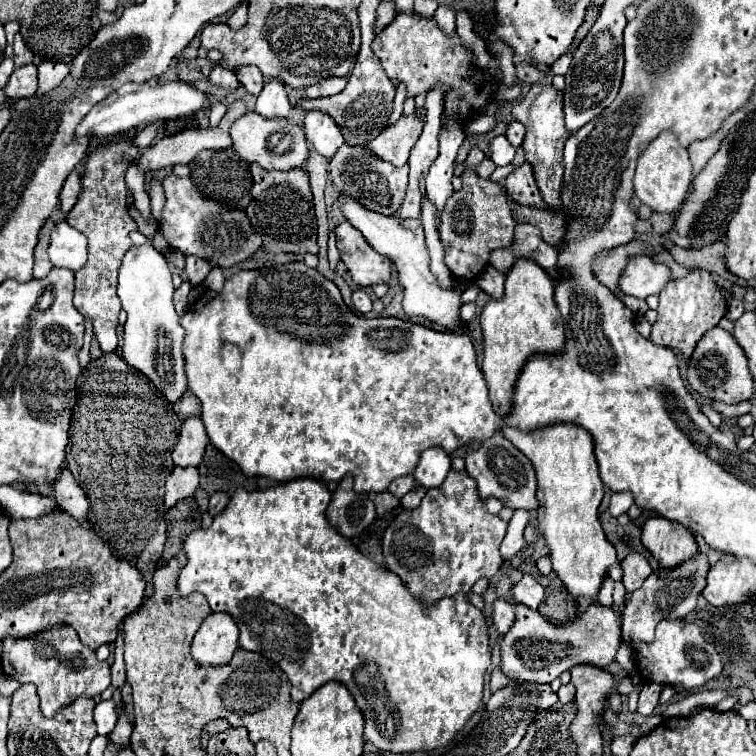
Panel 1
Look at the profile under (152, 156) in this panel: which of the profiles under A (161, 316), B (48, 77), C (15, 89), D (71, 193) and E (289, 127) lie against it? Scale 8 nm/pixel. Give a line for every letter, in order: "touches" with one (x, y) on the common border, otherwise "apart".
A: apart
B: apart
C: apart
D: apart
E: touches (230, 128)

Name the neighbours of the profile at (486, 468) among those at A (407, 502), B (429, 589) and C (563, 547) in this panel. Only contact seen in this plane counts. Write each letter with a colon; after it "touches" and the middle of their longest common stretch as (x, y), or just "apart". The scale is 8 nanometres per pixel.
A: apart
B: touches (476, 484)
C: touches (530, 461)

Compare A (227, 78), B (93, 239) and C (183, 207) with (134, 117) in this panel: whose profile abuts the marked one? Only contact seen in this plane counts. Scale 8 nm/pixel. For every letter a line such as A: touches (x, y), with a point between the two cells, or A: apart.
A: touches (198, 88)
B: touches (109, 140)
C: apart

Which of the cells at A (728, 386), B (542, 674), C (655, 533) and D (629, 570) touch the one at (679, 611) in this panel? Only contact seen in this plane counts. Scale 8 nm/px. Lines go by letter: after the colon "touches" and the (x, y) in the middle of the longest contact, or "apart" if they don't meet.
A: apart
B: touches (621, 631)
C: touches (681, 563)
D: touches (642, 583)

